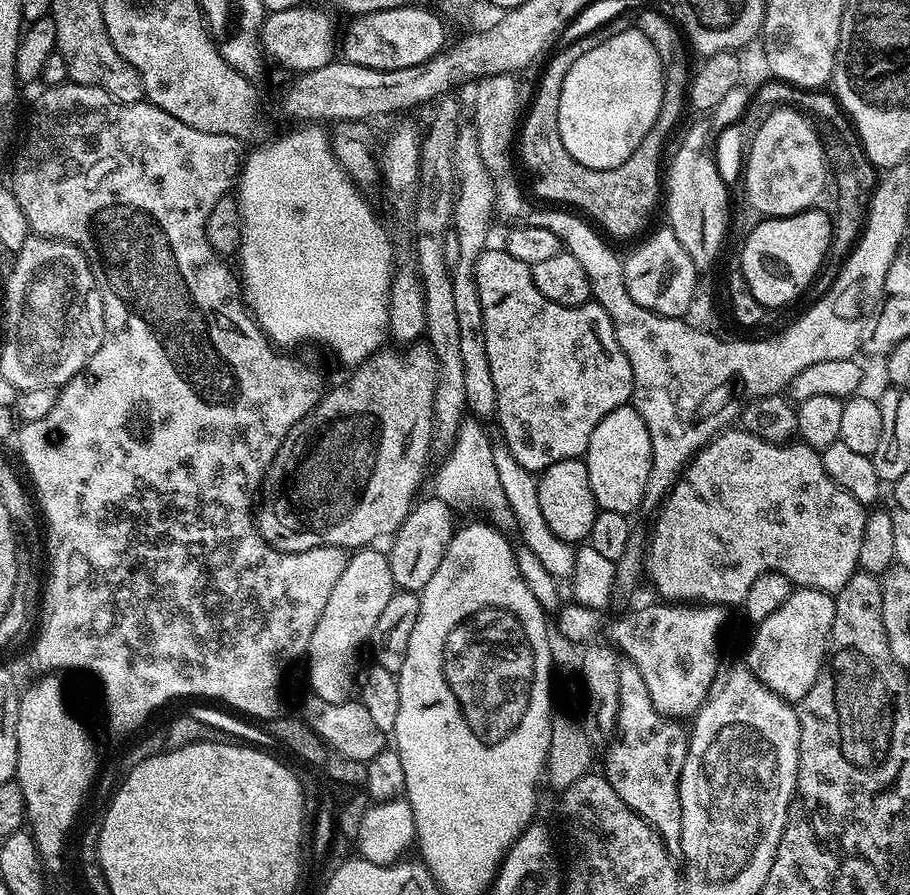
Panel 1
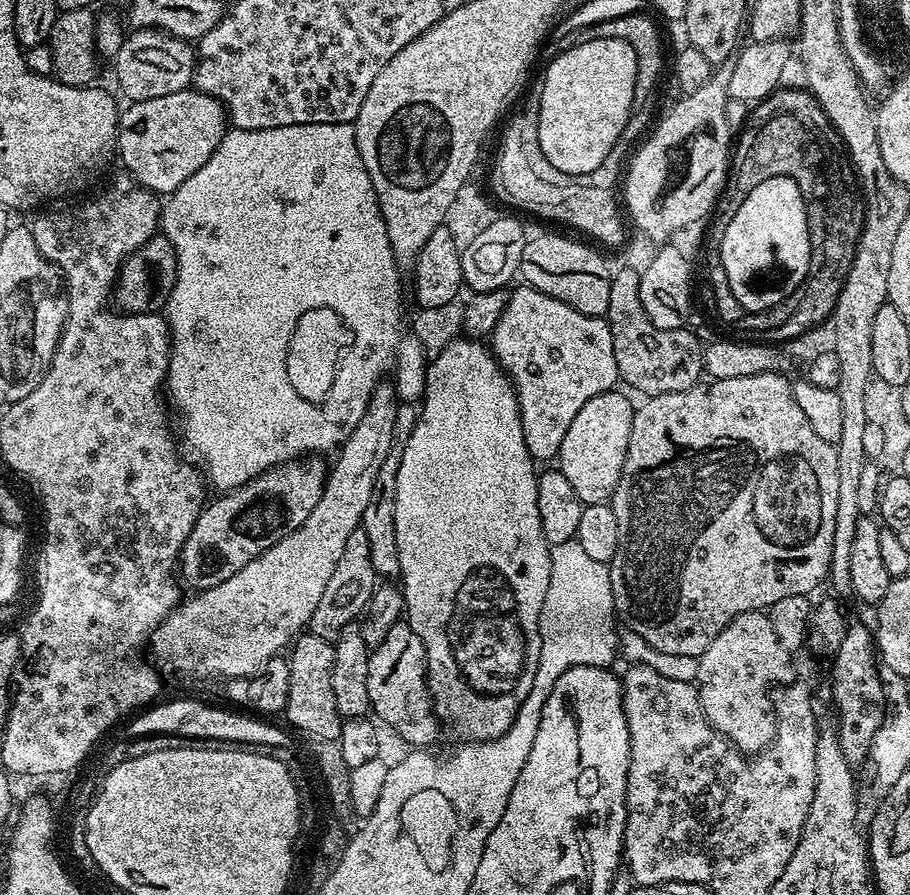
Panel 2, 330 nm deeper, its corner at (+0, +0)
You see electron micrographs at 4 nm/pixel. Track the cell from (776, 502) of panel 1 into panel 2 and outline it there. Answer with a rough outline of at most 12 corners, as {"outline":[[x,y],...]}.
{"outline":[[780,372],[647,397],[617,617],[700,655],[825,583],[836,446]]}

